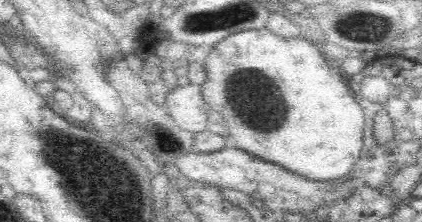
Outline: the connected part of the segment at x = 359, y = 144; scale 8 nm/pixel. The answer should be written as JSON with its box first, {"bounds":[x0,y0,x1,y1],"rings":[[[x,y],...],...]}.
{"bounds":[200,29,366,184],"rings":[[[266,29],[240,31],[200,54],[208,74],[202,85],[204,100],[212,115],[222,123],[232,147],[298,178],[324,184],[346,179],[356,162],[362,159],[366,114],[354,97],[346,74],[336,67],[333,54],[310,30],[287,38],[275,37]]]}

